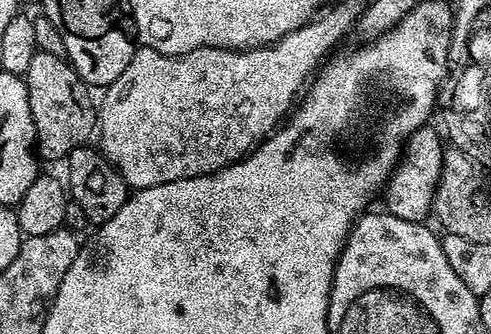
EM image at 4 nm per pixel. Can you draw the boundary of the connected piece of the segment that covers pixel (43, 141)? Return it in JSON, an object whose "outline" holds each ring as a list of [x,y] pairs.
{"outline":[[[36,50],[25,81],[29,92],[29,112],[33,112],[35,149],[44,163],[55,162],[58,158],[59,161],[65,160],[78,146],[86,146],[92,141],[97,130],[97,106],[94,101],[91,103],[92,91],[87,83],[77,76],[66,58]]]}

